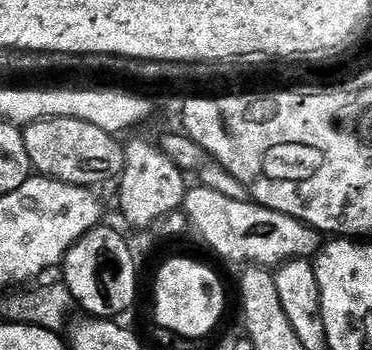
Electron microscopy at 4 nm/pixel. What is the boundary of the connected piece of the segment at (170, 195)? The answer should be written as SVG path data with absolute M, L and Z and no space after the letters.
M133 140L130 144L126 143L124 149L125 168L119 177L121 212L131 227L152 229L158 220L178 211L184 205L186 173L147 140Z

